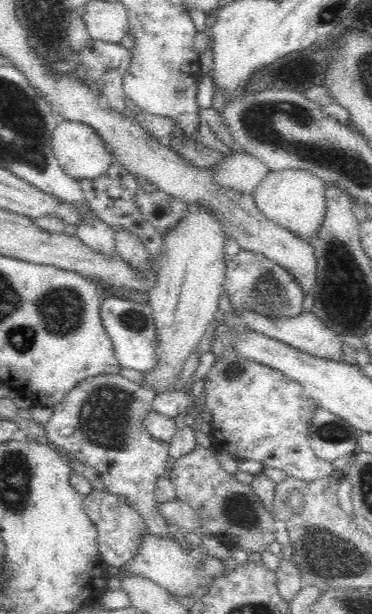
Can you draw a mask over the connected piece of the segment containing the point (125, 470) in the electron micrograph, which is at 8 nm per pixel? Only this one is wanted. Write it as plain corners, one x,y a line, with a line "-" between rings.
107,374
90,377
78,383
67,395
54,405
49,423
44,425
46,439
55,449
61,449
70,455
71,459
79,459
85,465
91,465
97,473
103,476
104,487
109,493
121,495
127,498
139,515
143,518
148,532
154,536
173,536
177,540
178,535
172,535
167,528
167,521
161,516
161,512
155,508
155,485
159,477
167,474
165,463
169,461
170,443
163,443
150,437
145,430
143,419
153,412
153,399
155,394
139,382
125,379
121,374

